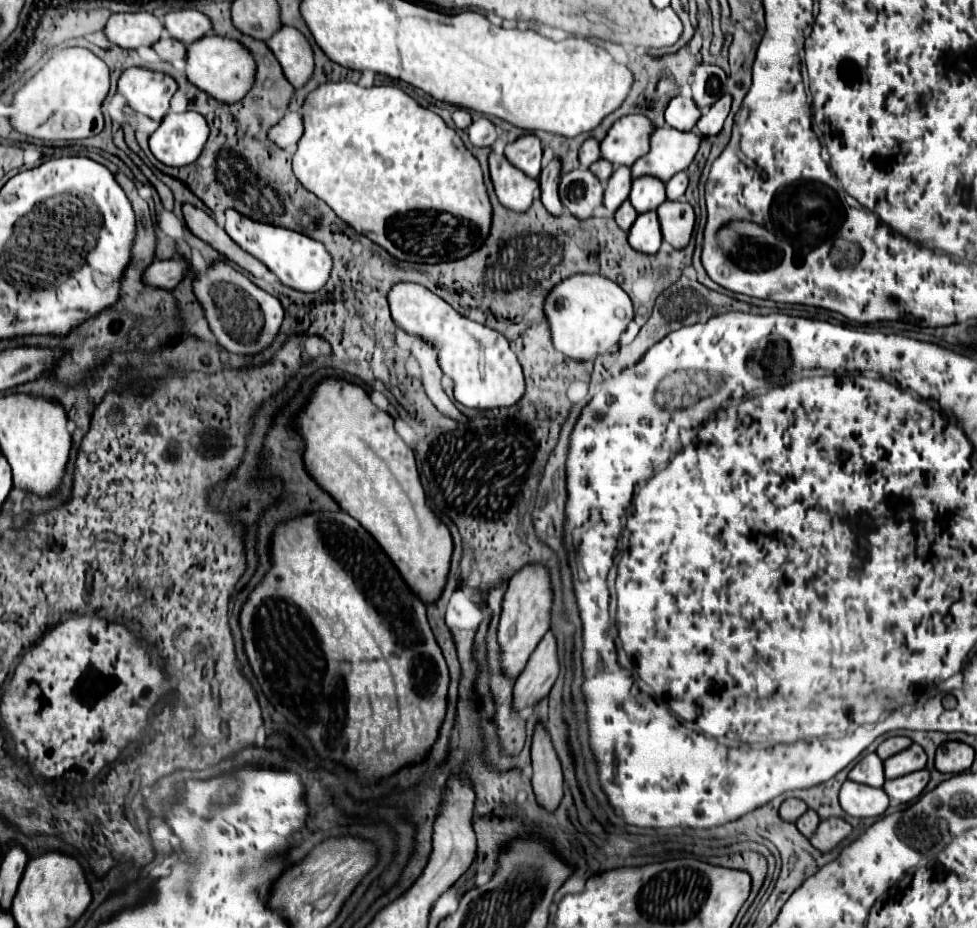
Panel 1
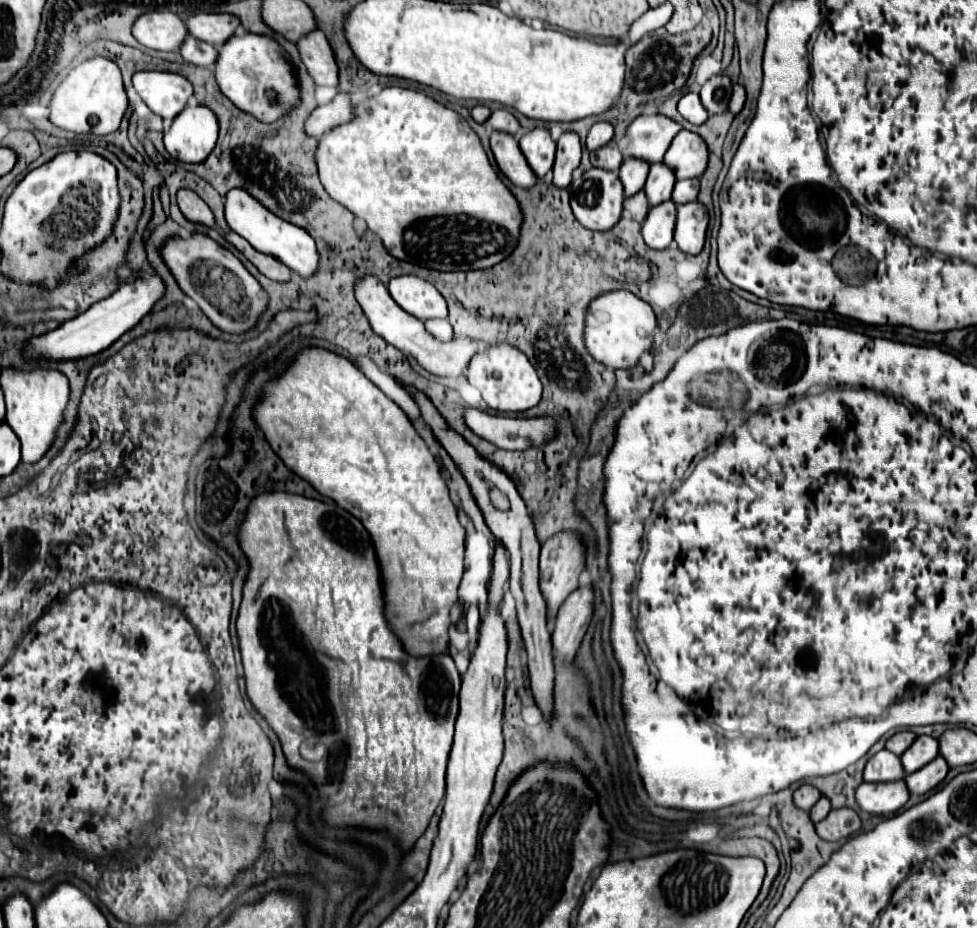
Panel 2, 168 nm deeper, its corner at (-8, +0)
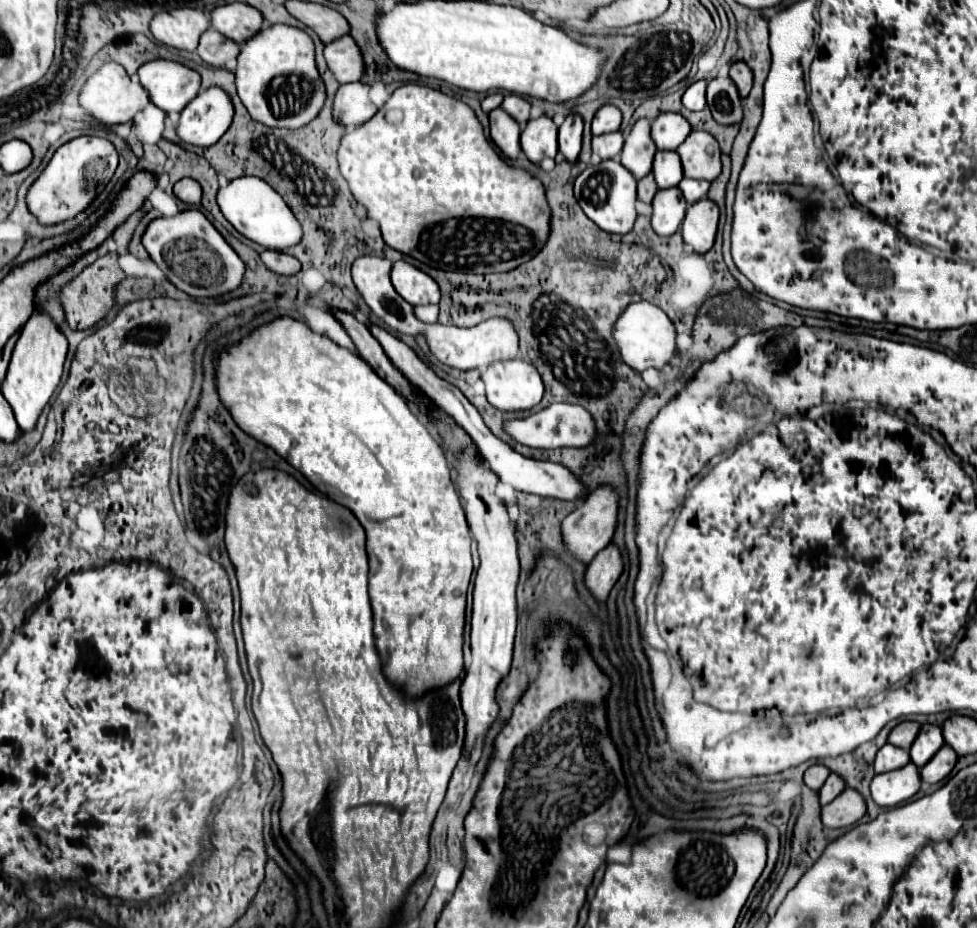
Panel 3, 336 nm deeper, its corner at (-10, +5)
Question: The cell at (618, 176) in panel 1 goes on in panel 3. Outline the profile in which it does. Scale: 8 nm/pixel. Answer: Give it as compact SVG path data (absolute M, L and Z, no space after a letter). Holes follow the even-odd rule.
M643 117L631 127L631 133L625 139L621 163L635 175L635 179L641 179L651 171L655 153L657 149L651 141L651 121Z

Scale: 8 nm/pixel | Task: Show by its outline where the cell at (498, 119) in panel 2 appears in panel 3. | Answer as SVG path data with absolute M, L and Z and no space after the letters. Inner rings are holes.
M505 95L501 107L503 107L521 127L525 127L525 123L529 121L531 105L529 105L527 99L523 99L523 97L519 97L519 95Z

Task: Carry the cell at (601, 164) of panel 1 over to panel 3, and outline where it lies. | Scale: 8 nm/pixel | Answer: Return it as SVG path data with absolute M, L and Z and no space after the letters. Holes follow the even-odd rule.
M621 131L597 135L593 137L593 153L597 153L601 159L613 159L623 149L623 141Z

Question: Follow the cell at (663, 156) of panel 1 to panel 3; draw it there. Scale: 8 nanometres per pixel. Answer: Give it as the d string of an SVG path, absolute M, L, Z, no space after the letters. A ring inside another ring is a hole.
M693 131L679 147L677 153L683 163L685 177L713 181L721 173L721 149L709 133Z

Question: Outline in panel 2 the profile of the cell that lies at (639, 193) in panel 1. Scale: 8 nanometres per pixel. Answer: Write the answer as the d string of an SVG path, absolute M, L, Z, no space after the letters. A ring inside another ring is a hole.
M651 164L647 182L645 182L645 194L649 200L649 206L657 206L665 200L671 200L671 192L675 186L675 174L671 168L659 164Z

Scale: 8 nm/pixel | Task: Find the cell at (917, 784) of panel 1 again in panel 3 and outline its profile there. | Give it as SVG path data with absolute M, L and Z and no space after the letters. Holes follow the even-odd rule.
M943 745L939 753L921 769L921 779L927 783L939 783L945 779L957 763L957 753L951 749L951 745Z

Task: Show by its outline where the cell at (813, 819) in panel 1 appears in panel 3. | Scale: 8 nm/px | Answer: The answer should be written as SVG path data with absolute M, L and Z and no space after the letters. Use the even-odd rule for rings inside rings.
M831 773L831 775L827 777L827 781L825 781L825 785L823 785L821 791L819 791L821 805L831 803L839 793L843 793L843 789L845 789L845 781L843 781L843 777L839 777L837 773Z

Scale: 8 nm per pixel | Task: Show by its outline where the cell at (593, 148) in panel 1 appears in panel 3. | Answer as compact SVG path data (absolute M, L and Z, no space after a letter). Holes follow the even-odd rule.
M603 105L593 117L593 135L619 131L621 111L615 105Z

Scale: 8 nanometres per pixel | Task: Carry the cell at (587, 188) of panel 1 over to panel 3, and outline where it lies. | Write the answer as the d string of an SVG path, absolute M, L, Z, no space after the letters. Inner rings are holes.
M601 161L599 165L589 165L575 181L575 197L585 211L585 215L603 231L625 235L633 229L637 219L637 179L617 161Z

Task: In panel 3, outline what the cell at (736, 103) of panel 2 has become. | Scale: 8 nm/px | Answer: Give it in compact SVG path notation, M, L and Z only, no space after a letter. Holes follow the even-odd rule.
M735 61L729 69L729 77L735 81L735 85L739 89L739 95L747 97L749 91L751 91L751 85L753 85L753 73L747 67L747 63L745 61Z

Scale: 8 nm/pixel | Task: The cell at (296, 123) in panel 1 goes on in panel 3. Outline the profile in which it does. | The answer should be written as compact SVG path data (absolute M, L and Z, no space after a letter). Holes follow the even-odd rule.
M347 83L341 85L335 105L333 105L333 117L343 127L355 127L367 123L377 113L377 107L369 99L369 85L367 83Z

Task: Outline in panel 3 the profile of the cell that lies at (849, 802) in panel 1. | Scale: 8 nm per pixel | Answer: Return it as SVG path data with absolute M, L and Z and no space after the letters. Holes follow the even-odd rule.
M905 765L903 769L875 775L871 781L873 801L881 807L895 807L911 799L921 787L917 765Z

